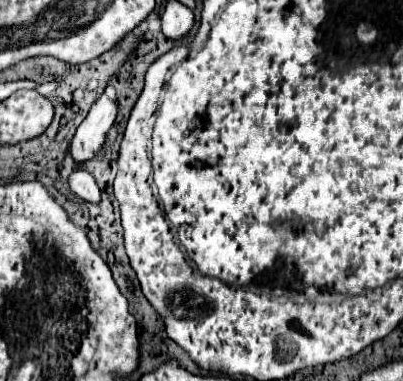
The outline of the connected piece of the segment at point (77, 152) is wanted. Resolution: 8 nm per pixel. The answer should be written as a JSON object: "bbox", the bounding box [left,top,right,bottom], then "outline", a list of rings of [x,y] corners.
{"bbox":[71,94,119,162],"outline":[[[101,94],[99,100],[91,106],[89,114],[81,122],[71,142],[71,156],[77,162],[91,160],[105,144],[105,134],[113,126],[119,112],[119,100]]]}

